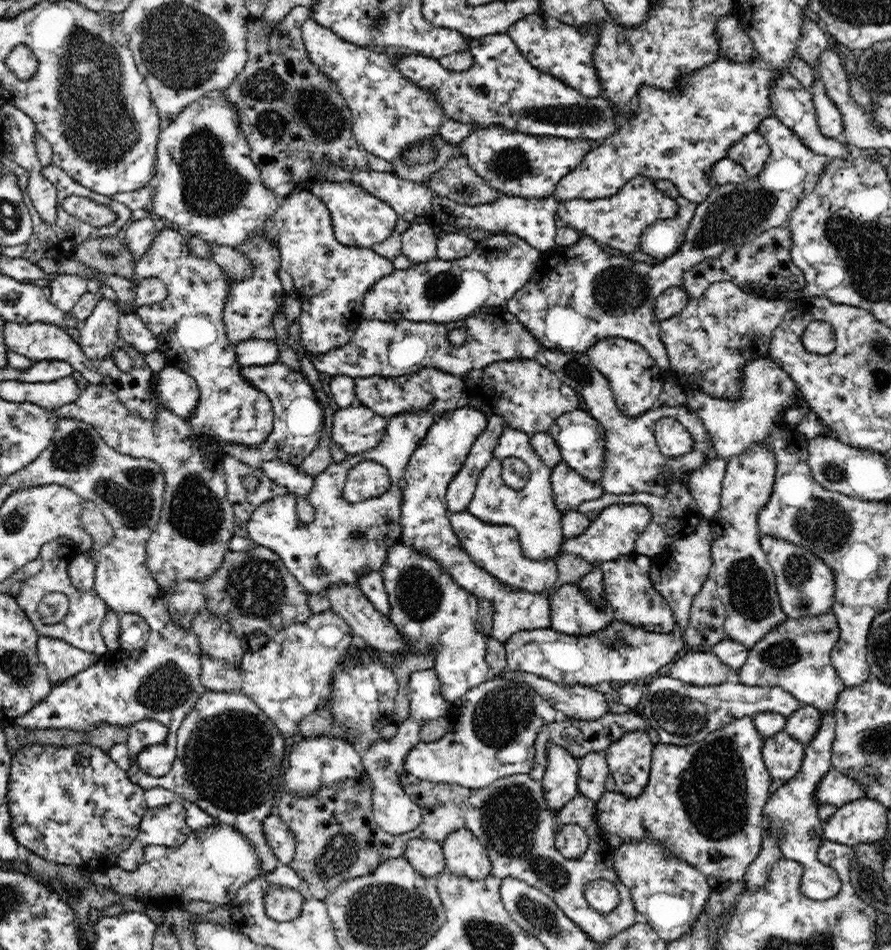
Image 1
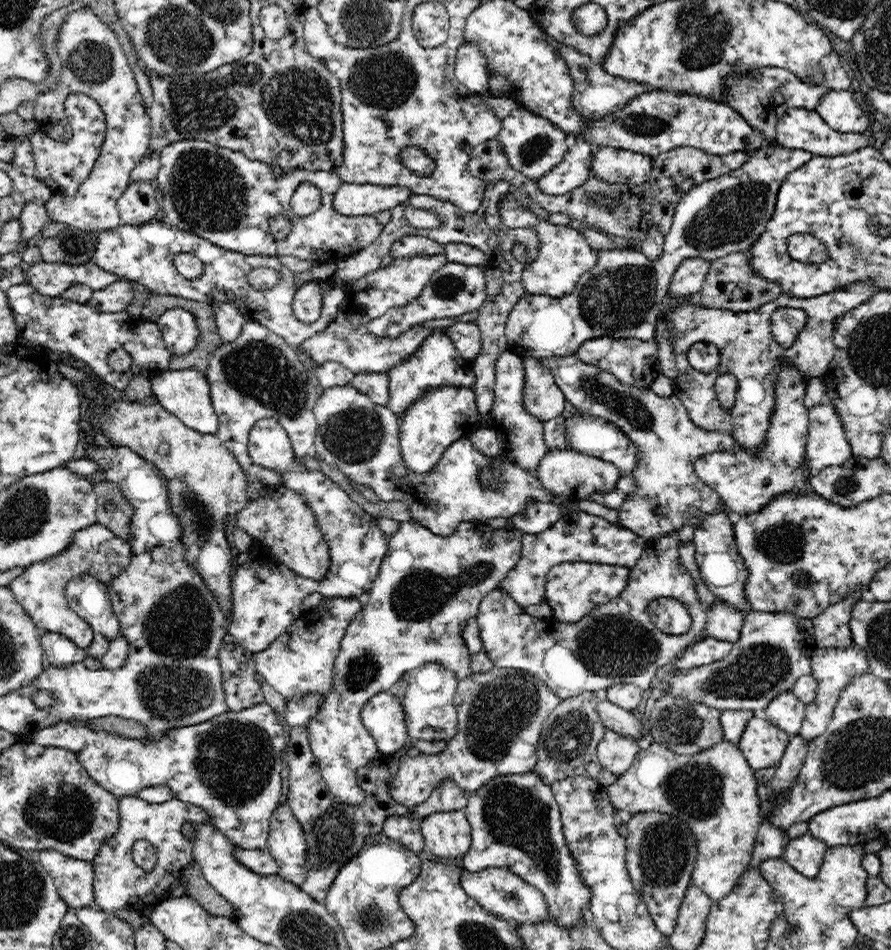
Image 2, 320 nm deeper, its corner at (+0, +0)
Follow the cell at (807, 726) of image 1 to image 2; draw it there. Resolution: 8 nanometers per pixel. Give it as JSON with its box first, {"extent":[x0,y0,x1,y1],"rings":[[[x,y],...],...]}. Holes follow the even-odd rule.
{"extent":[762,691,806,736],"rings":[[[786,691],[777,694],[762,714],[791,736],[801,729],[805,712],[806,705],[792,691]]]}

